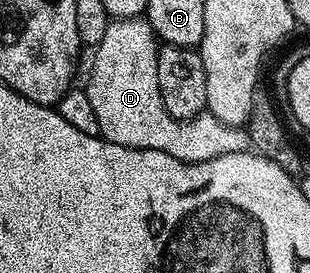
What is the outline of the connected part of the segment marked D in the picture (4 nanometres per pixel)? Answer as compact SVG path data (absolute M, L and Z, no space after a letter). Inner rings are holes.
M143 16L121 17L119 19L109 20L108 26L106 27L106 39L102 39L102 43L95 46L94 53L96 53L96 58L94 58L92 61L92 74L90 74L88 77L88 85L86 84L86 92L88 94L88 98L90 99L90 104L94 107L94 115L98 118L100 136L103 137L105 141L109 141L110 143L118 143L127 149L157 149L158 151L166 151L170 155L174 155L174 159L182 159L183 161L189 161L189 163L209 161L210 159L221 157L227 153L241 152L241 130L237 128L237 126L224 125L220 121L217 121L213 113L205 111L200 113L197 117L190 118L188 121L177 121L171 117L170 112L166 111L166 107L163 106L163 101L160 98L158 71L156 70L157 52L158 38L156 32L150 27L150 23Z

